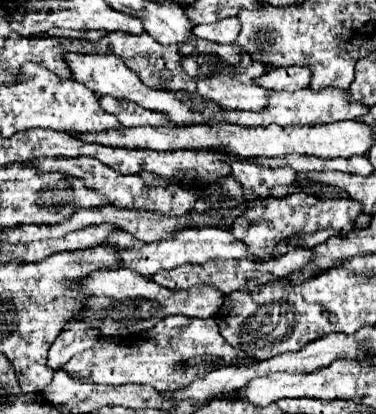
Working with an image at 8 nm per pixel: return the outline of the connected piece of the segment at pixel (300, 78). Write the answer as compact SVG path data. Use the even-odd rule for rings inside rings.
M279 67L269 69L265 75L257 77L257 85L275 91L297 91L307 89L311 81L311 71L307 67Z

